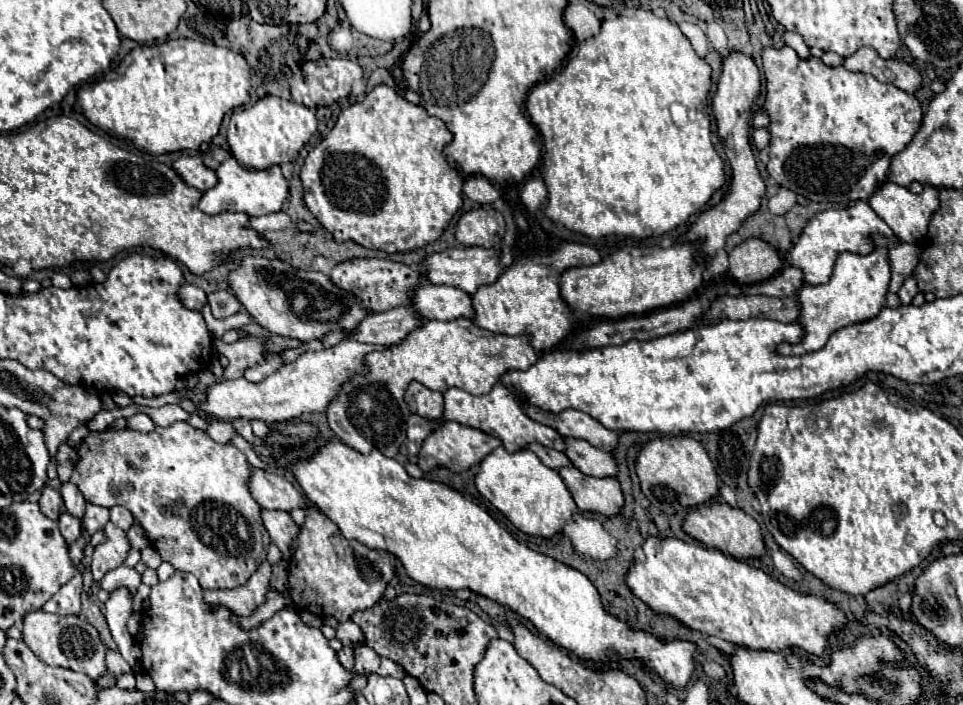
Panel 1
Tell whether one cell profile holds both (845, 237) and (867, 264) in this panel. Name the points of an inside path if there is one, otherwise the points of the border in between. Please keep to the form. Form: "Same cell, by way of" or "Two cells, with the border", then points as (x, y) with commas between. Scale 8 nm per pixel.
Two cells, with the border (814, 285), (830, 281), (836, 261), (842, 253), (850, 252), (858, 255), (869, 255), (875, 249), (875, 236), (887, 238), (893, 236)

